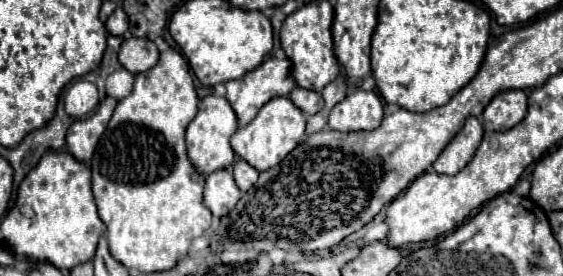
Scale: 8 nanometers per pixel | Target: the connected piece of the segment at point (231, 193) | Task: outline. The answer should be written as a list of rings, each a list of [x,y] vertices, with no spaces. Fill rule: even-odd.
[[[228,169],[214,171],[206,177],[206,187],[204,187],[204,205],[216,215],[224,217],[234,205],[238,203],[242,191],[234,183],[234,177]]]

